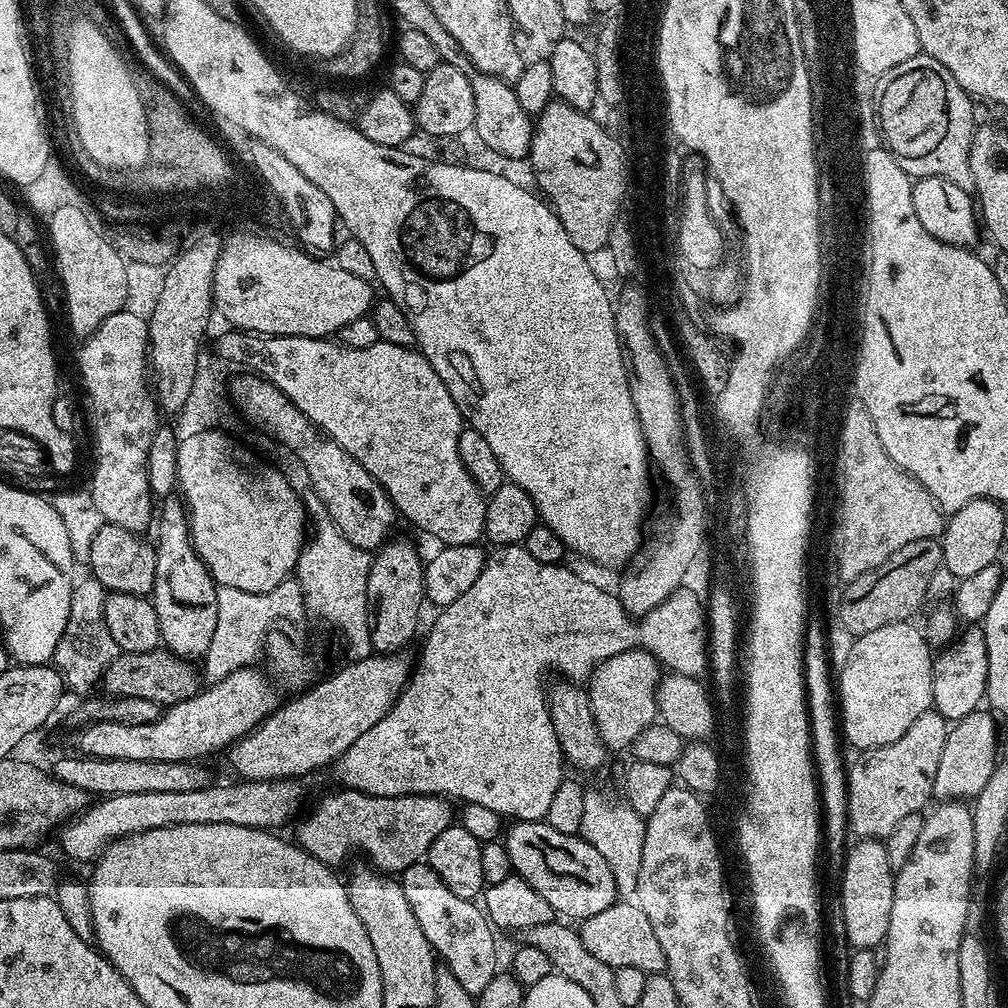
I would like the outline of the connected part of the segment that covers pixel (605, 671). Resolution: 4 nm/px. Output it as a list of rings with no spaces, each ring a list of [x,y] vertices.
[[[633,650],[614,654],[614,658],[606,658],[595,668],[586,684],[586,691],[590,698],[590,706],[594,710],[594,722],[598,722],[598,730],[602,734],[609,749],[631,749],[634,738],[642,734],[651,724],[657,723],[656,688],[662,679],[662,665],[655,656],[643,650]]]

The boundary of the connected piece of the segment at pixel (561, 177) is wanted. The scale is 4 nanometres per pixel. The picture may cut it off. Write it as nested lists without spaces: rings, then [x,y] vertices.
[[[554,98],[546,108],[540,112],[539,116],[535,117],[534,127],[532,129],[532,149],[529,150],[527,159],[530,161],[530,171],[535,187],[542,193],[543,199],[551,204],[552,211],[556,213],[557,218],[562,222],[566,234],[570,234],[570,242],[574,242],[574,246],[578,246],[578,250],[582,250],[585,254],[593,254],[592,252],[603,253],[608,246],[610,230],[614,226],[614,222],[621,215],[620,207],[624,204],[624,196],[626,200],[626,193],[630,188],[630,164],[626,159],[625,147],[620,145],[615,137],[610,135],[604,126],[595,120],[592,114],[570,106],[564,100]]]

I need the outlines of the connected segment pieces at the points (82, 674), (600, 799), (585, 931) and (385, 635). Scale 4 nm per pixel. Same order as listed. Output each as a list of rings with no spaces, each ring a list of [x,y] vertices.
[[[85,578],[73,587],[70,604],[70,617],[66,630],[58,640],[52,662],[65,680],[65,685],[72,691],[87,695],[87,690],[103,679],[104,671],[114,658],[120,656],[121,650],[106,628],[105,598],[106,589],[97,580]]]
[[[585,791],[586,806],[582,810],[582,826],[580,835],[602,858],[606,858],[606,866],[610,866],[610,874],[614,874],[617,893],[635,893],[638,886],[638,870],[642,866],[642,842],[644,841],[645,817],[639,816],[626,802],[611,800],[600,792]]]
[[[617,902],[606,910],[594,914],[590,918],[579,921],[578,931],[582,938],[582,946],[594,954],[606,966],[618,969],[622,966],[634,966],[649,974],[660,974],[667,969],[666,954],[662,954],[662,946],[654,935],[654,926],[646,919],[646,914],[635,902]]]
[[[389,539],[375,549],[368,575],[368,629],[373,653],[396,654],[416,636],[420,607],[425,607],[424,565],[408,540]]]

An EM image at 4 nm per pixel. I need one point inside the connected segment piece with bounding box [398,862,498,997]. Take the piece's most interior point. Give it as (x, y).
(459, 931)

